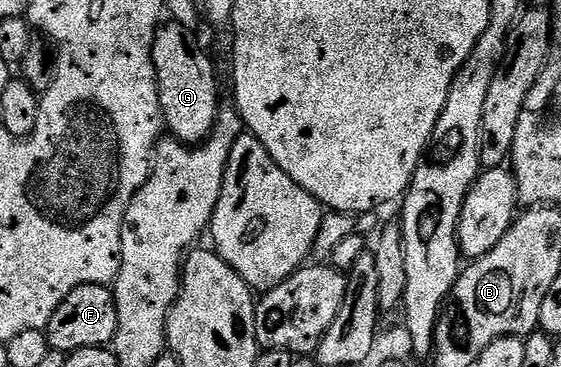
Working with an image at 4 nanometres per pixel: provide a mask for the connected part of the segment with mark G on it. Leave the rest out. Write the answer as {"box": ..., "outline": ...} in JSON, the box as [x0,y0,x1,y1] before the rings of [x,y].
{"box":[152,20,222,144],"outline":[[[168,20],[157,29],[152,45],[164,125],[175,141],[185,144],[199,144],[211,134],[222,105],[220,90],[216,87],[216,66],[194,35],[191,29]]]}

